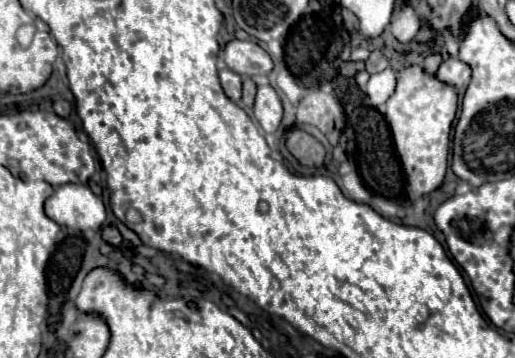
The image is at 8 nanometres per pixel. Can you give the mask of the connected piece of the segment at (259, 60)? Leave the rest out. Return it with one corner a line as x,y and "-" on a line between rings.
229,41
225,47
225,63
241,77
269,75
273,71
271,55
253,41

